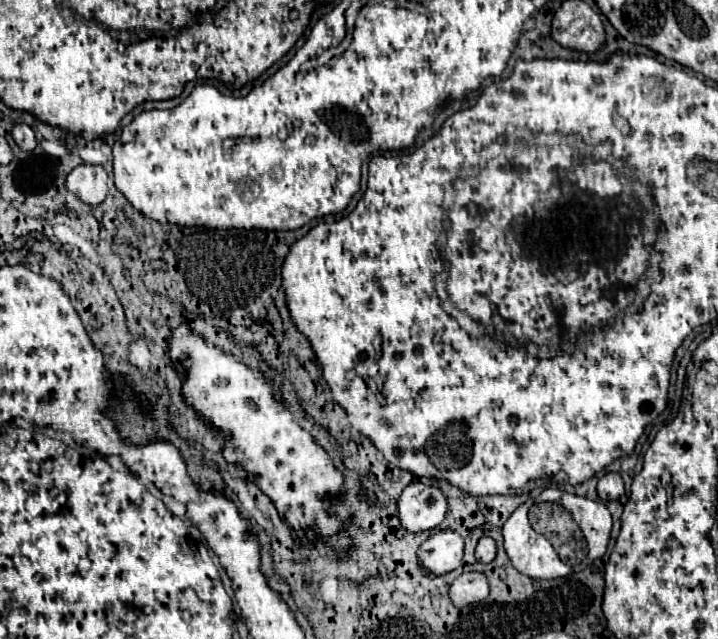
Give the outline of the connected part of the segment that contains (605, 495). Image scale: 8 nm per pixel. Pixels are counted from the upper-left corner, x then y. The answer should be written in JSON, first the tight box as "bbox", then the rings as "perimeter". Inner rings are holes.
{"bbox":[597,473,625,501],"perimeter":[[[605,473],[597,483],[597,493],[603,501],[613,501],[625,495],[625,485],[619,473]]]}

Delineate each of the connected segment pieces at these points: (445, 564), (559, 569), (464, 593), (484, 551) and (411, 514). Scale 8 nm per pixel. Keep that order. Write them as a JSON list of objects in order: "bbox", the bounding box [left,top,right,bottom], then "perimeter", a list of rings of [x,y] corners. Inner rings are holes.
[{"bbox":[417,531,463,575],"perimeter":[[[437,531],[419,547],[417,557],[425,571],[433,575],[449,573],[461,565],[463,539],[461,535],[457,535],[457,531]]]},{"bbox":[503,503,575,579],"perimeter":[[[523,503],[521,507],[517,507],[517,511],[507,519],[507,523],[503,525],[503,537],[505,537],[505,551],[513,563],[513,567],[517,571],[521,571],[523,575],[531,577],[531,579],[559,579],[559,577],[567,577],[571,575],[575,569],[567,563],[563,563],[557,555],[557,551],[553,549],[553,545],[541,535],[537,533],[529,519],[527,519],[527,509],[529,505]]]},{"bbox":[449,571,489,607],"perimeter":[[[479,571],[463,573],[453,581],[449,597],[457,607],[485,601],[489,597],[489,579],[485,577],[485,573]]]},{"bbox":[475,537,497,563],"perimeter":[[[481,537],[477,547],[475,547],[475,557],[481,563],[491,563],[497,553],[497,543],[493,537]]]},{"bbox":[397,481,449,533],"perimeter":[[[415,481],[403,489],[397,507],[401,525],[411,533],[419,533],[435,529],[445,519],[449,505],[439,487]]]}]

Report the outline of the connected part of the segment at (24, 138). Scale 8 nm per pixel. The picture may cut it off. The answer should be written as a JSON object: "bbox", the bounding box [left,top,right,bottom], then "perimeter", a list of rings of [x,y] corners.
{"bbox":[13,123,37,151],"perimeter":[[[17,123],[17,127],[13,129],[13,139],[23,151],[33,151],[35,145],[37,145],[35,133],[27,123]]]}

